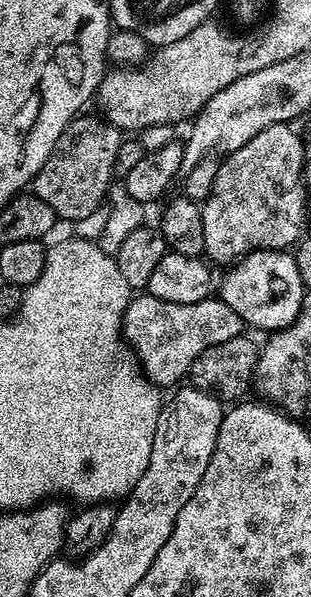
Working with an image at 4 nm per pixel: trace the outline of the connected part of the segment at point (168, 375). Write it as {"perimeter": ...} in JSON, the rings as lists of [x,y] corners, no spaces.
{"perimeter":[[[138,294],[131,299],[124,321],[126,343],[137,356],[148,379],[159,386],[185,381],[192,362],[204,354],[204,350],[220,346],[220,342],[228,342],[228,338],[236,338],[243,332],[240,314],[236,314],[236,310],[220,298],[181,304],[164,302],[149,294]]]}

